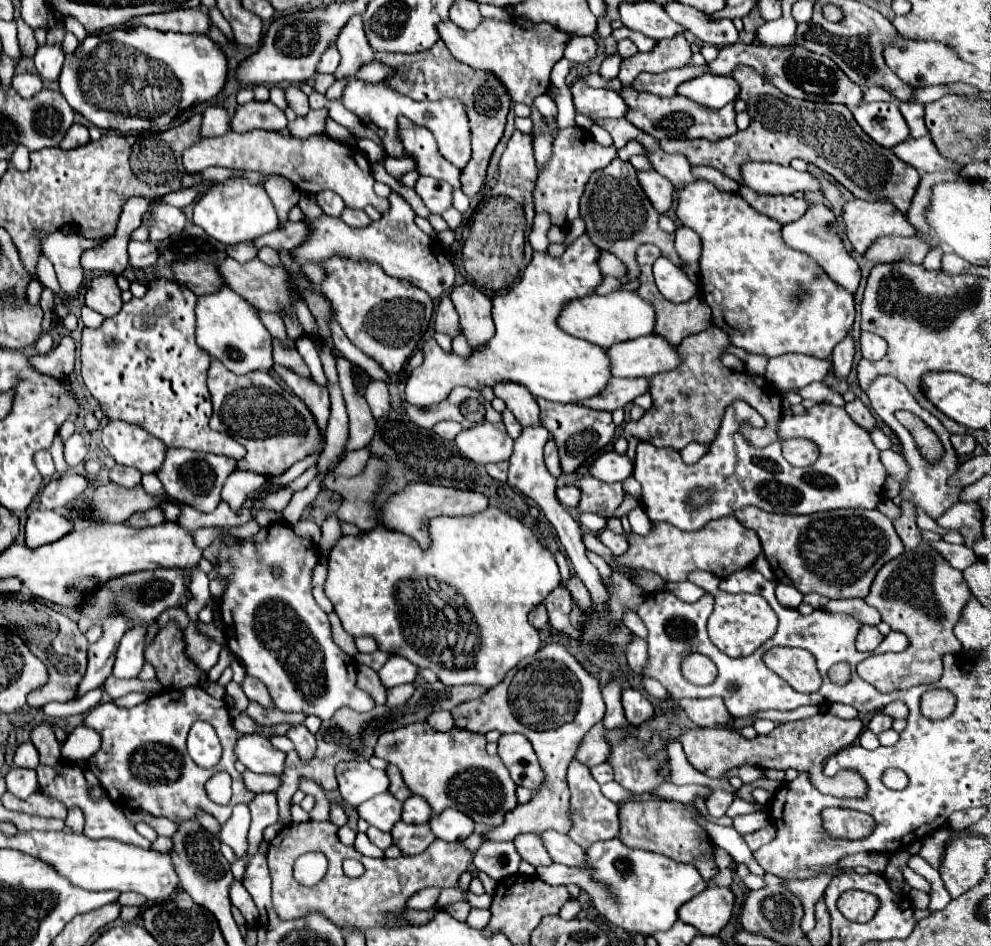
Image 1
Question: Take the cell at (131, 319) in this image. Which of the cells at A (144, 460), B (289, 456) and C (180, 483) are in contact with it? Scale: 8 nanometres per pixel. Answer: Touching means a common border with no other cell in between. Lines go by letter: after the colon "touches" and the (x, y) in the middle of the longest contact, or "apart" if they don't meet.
A: touches (143, 428)
B: touches (212, 414)
C: touches (203, 451)

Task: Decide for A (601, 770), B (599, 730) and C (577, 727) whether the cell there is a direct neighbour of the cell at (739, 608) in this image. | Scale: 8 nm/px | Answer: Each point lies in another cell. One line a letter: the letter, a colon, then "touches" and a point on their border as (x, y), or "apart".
A: apart
B: apart
C: apart

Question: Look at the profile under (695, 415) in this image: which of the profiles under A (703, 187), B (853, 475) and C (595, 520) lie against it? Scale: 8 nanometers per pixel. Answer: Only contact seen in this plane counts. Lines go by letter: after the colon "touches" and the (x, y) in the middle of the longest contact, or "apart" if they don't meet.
A: touches (723, 330)
B: touches (747, 404)
C: apart

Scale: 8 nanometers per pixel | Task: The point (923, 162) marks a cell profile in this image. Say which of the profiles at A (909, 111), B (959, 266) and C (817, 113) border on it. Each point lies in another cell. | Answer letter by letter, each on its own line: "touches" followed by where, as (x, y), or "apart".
A: touches (918, 136)
B: apart
C: touches (905, 162)

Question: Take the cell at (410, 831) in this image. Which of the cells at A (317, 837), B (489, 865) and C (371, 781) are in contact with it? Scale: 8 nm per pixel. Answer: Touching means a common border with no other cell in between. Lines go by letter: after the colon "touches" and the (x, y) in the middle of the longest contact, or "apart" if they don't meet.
A: touches (420, 852)
B: apart
C: apart

